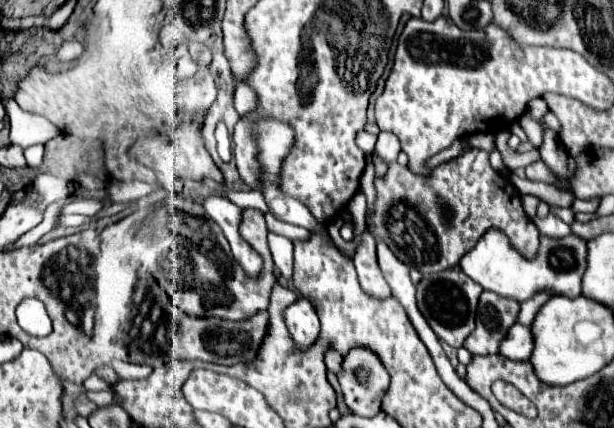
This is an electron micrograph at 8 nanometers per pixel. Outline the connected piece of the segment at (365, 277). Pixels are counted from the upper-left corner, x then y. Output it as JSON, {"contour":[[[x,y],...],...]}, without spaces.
{"contour":[[[364,230],[356,246],[353,263],[362,289],[370,296],[384,299],[391,296],[391,289],[380,270],[376,256],[376,240]]]}

